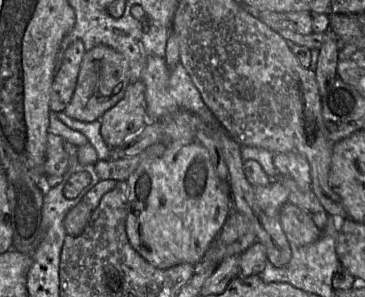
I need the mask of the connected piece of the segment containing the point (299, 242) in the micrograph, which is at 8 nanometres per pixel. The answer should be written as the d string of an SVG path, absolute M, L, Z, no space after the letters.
M288 202L281 208L279 219L290 245L305 246L322 235L322 230L310 215L292 203Z

